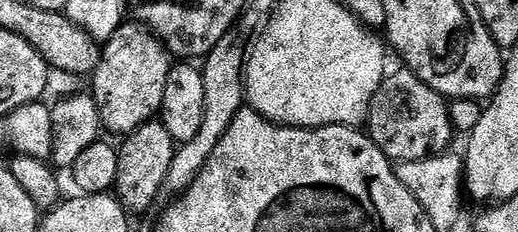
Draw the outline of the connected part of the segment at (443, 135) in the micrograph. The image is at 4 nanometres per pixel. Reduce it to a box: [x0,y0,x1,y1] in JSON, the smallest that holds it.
[369,70,453,165]

